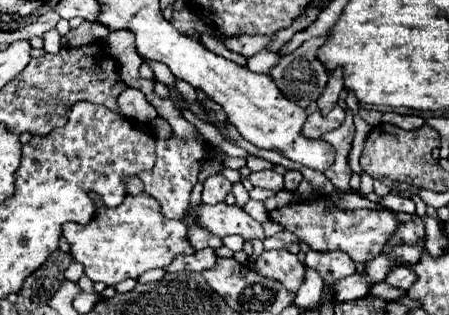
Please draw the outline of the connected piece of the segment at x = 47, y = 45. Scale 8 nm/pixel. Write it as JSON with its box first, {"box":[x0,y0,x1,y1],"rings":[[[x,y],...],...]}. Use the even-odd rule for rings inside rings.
{"box":[43,29,61,54],"rings":[[[56,29],[50,30],[48,33],[45,33],[43,36],[44,47],[46,53],[57,54],[61,48],[60,38],[61,36],[57,33]]]}

